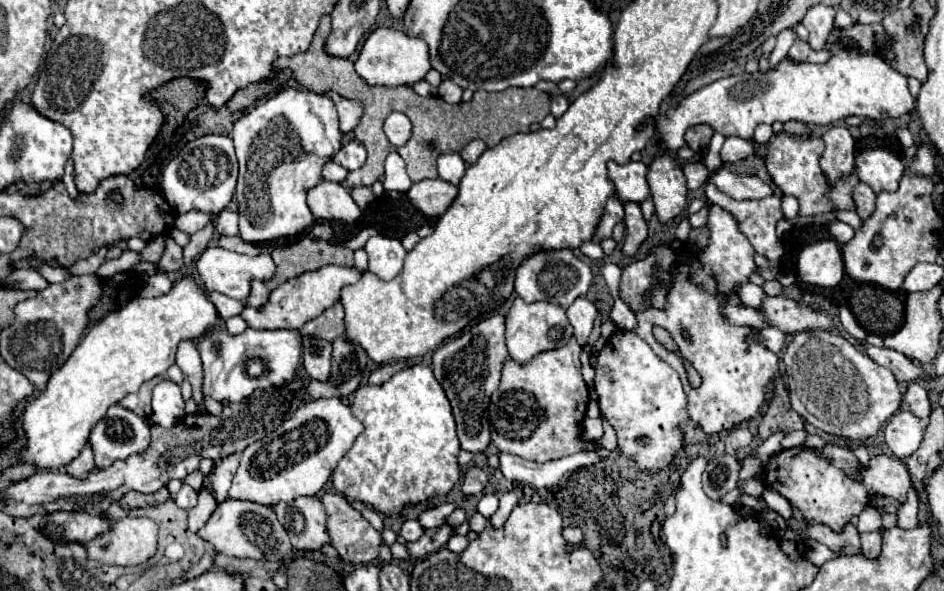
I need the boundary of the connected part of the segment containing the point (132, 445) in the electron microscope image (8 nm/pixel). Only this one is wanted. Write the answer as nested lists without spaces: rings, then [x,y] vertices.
[[[112,405],[108,409],[106,417],[100,419],[92,427],[92,431],[88,435],[88,443],[92,445],[96,467],[106,469],[118,459],[128,459],[130,455],[144,453],[148,449],[148,445],[150,445],[150,427],[136,413],[132,413],[132,411],[128,411],[128,409],[120,407],[120,405]]]

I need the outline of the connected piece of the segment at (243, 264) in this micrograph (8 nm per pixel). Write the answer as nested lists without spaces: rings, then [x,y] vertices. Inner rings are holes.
[[[208,247],[198,259],[196,259],[196,271],[200,275],[202,285],[208,291],[218,291],[224,293],[232,299],[238,301],[246,301],[246,297],[250,295],[250,281],[262,279],[268,281],[274,275],[274,263],[270,255],[258,255],[258,257],[250,257],[250,255],[240,255],[228,249],[220,249],[220,247]]]

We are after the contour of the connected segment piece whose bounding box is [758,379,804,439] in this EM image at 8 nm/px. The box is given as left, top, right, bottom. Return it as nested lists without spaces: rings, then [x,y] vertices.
[[[782,379],[774,381],[774,393],[772,393],[772,401],[768,405],[768,411],[764,415],[764,419],[760,421],[758,433],[762,439],[768,439],[772,433],[776,431],[786,431],[792,433],[796,429],[804,429],[804,421],[802,417],[792,409],[790,405],[790,397],[788,391],[784,389]]]

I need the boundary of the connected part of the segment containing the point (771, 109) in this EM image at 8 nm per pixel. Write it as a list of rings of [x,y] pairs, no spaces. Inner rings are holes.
[[[850,45],[838,49],[824,65],[794,63],[790,57],[784,57],[774,69],[764,73],[740,73],[718,79],[688,95],[678,107],[670,109],[668,115],[658,115],[654,123],[658,129],[656,139],[660,139],[668,151],[676,153],[686,145],[684,131],[698,123],[710,125],[724,137],[742,137],[752,143],[754,129],[760,123],[802,121],[810,125],[828,125],[850,115],[870,119],[900,117],[914,107],[916,99],[910,95],[902,73],[892,69],[878,55],[864,53],[864,49]]]

